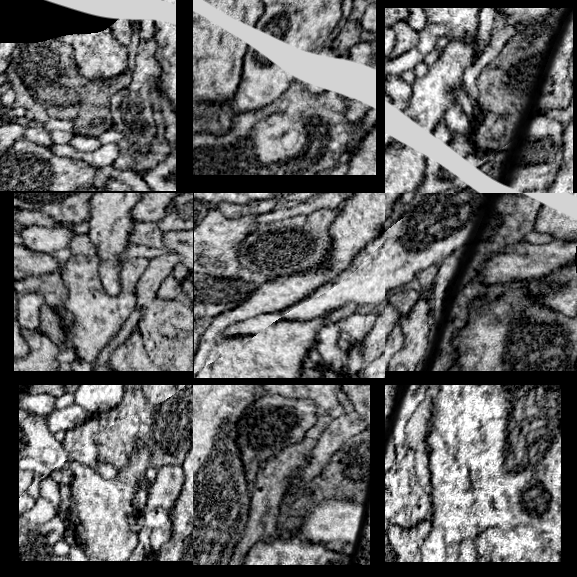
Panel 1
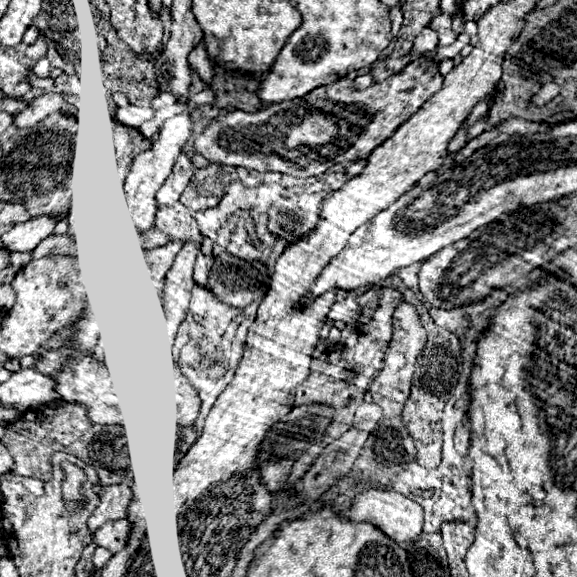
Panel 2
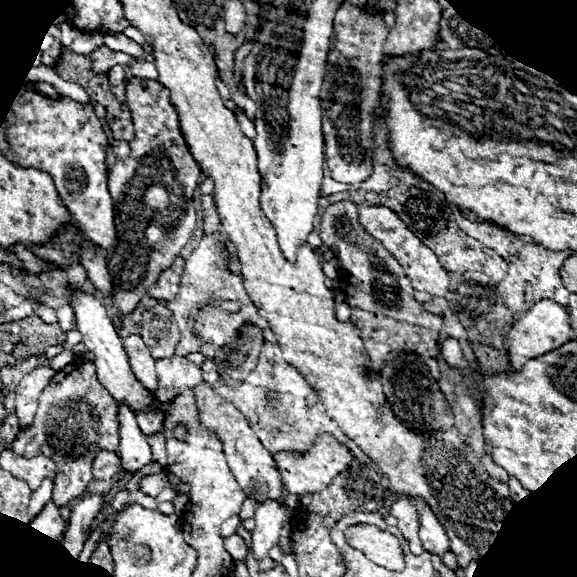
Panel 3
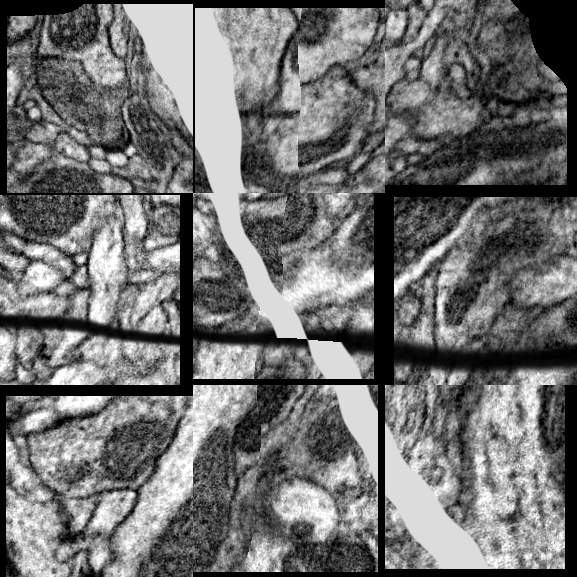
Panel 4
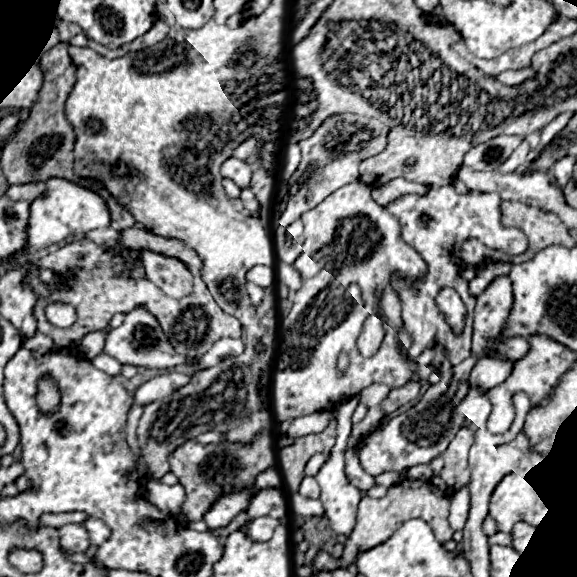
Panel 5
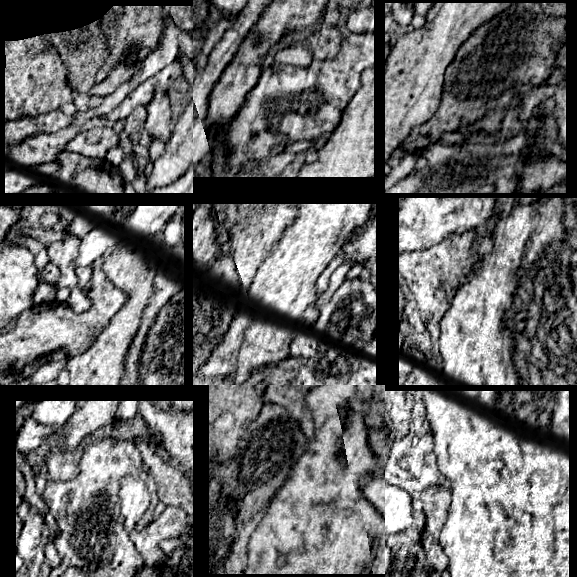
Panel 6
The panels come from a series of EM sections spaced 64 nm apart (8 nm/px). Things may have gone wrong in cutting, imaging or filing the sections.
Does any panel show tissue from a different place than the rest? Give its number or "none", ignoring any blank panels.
5

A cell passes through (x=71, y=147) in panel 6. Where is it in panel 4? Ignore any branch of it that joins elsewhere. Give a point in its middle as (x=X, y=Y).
(x=32, y=154)

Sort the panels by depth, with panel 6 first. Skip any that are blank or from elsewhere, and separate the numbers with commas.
6, 3, 2, 1, 4

